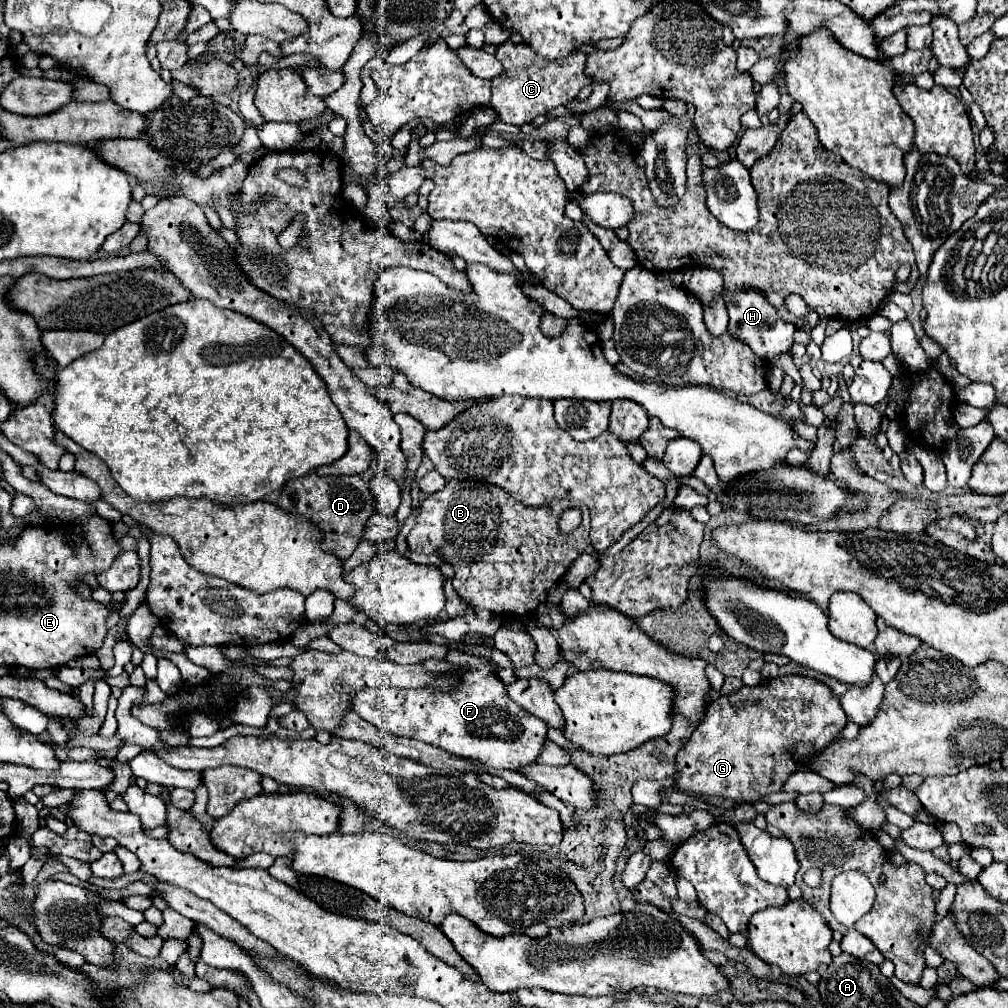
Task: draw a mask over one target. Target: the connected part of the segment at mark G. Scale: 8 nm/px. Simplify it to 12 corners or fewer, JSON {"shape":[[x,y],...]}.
{"shape":[[813,678],[719,696],[675,774],[687,794],[755,802],[839,738]]}

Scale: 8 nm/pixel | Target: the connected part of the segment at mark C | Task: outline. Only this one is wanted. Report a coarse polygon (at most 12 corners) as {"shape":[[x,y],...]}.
{"shape":[[497,46],[491,108],[507,124],[563,106],[591,80],[585,54]]}

